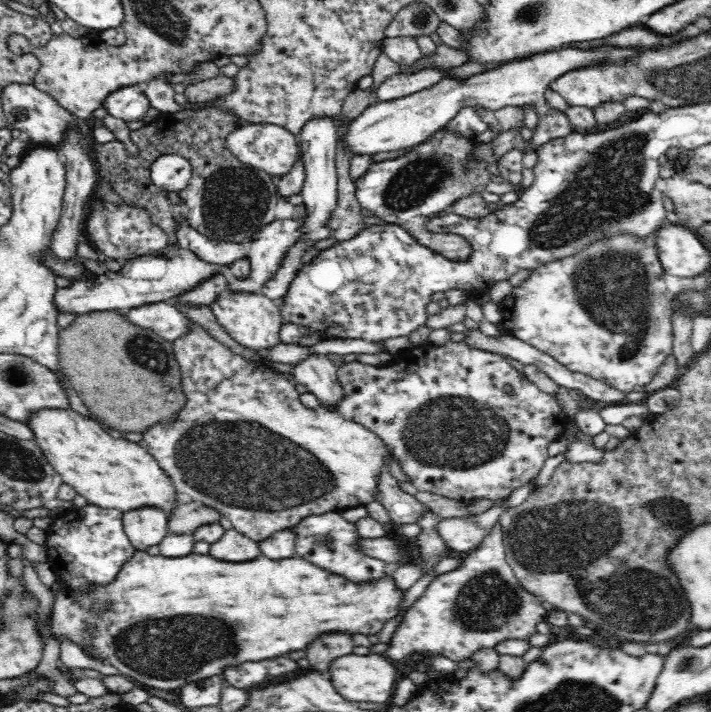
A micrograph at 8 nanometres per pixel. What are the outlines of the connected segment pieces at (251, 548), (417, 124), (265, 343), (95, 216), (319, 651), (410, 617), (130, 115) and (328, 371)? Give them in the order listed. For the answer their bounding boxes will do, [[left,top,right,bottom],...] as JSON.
[[209,528,262,563],[346,27,695,156],[208,291,284,349],[86,200,168,261],[306,632,354,676],[386,521,550,663],[103,84,150,122],[293,354,342,408]]

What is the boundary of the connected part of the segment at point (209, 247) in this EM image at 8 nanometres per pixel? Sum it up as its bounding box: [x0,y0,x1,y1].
[177,223,249,267]

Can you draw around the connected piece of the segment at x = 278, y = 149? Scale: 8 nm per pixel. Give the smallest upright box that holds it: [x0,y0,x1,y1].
[226,123,301,175]

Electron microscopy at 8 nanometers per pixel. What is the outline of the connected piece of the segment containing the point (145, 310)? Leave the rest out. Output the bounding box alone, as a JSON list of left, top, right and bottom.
[124,302,192,343]

